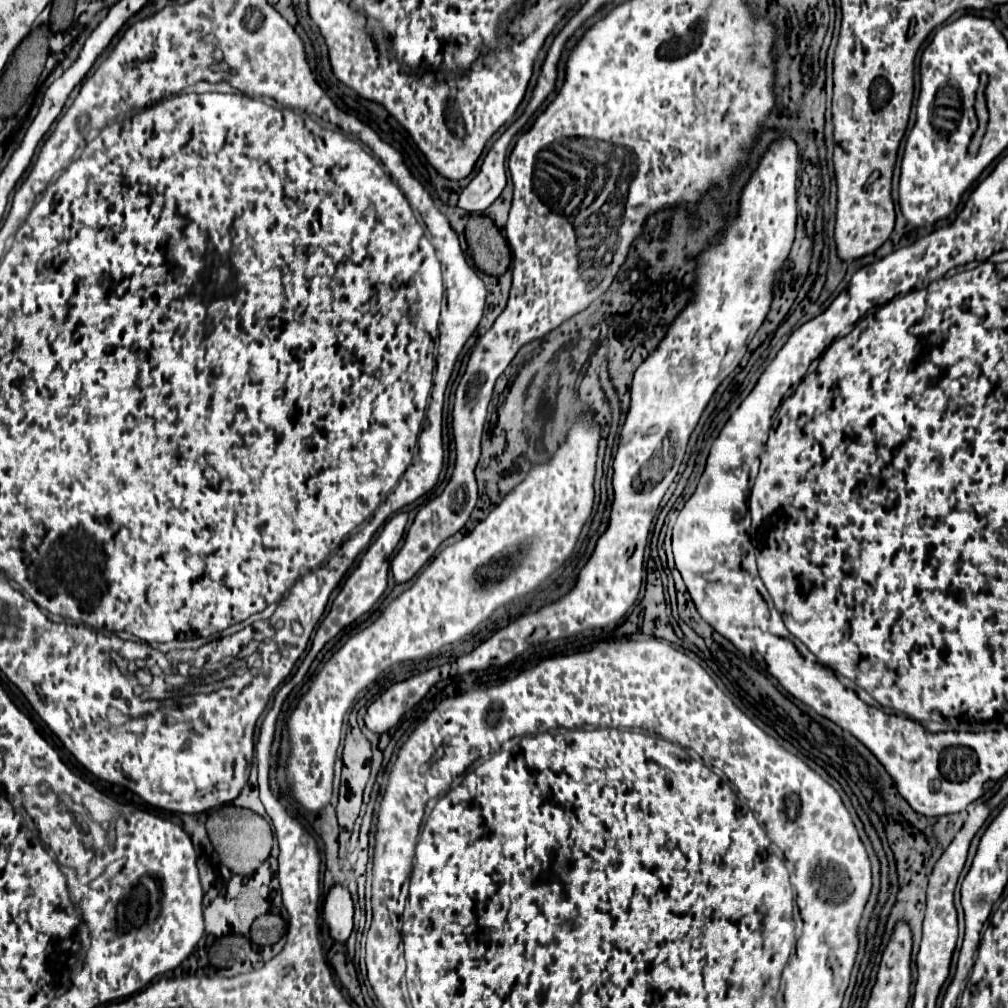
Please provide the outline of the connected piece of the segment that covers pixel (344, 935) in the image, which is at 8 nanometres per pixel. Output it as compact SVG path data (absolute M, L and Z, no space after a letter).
M333 886L323 904L323 918L329 928L329 936L337 944L345 944L353 930L353 900L345 886Z

